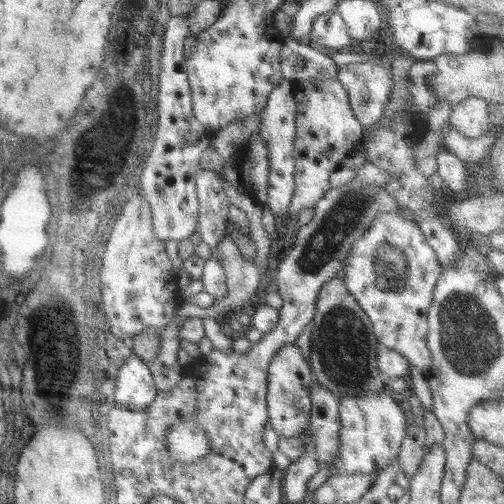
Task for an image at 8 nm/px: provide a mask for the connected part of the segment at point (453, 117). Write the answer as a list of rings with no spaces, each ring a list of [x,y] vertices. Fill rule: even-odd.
[[[468,97],[452,106],[448,123],[468,138],[482,137],[489,129],[490,103],[480,97]]]

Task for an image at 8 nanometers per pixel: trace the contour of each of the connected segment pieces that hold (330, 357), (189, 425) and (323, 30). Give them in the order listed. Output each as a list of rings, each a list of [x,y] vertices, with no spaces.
[[[341,272],[336,273],[320,289],[312,321],[314,321],[314,326],[312,326],[310,332],[311,347],[308,364],[311,367],[313,376],[316,378],[317,384],[327,387],[337,399],[342,398],[342,396],[358,396],[362,392],[378,394],[378,392],[387,391],[386,384],[384,384],[384,380],[387,379],[378,369],[377,352],[381,346],[376,340],[373,324],[356,302],[350,290],[348,290]]]
[[[181,420],[171,424],[164,444],[177,461],[192,464],[209,453],[210,441],[202,426],[198,426],[191,420]]]
[[[336,11],[316,18],[309,34],[312,44],[319,49],[341,51],[344,46],[354,46],[348,28]]]

